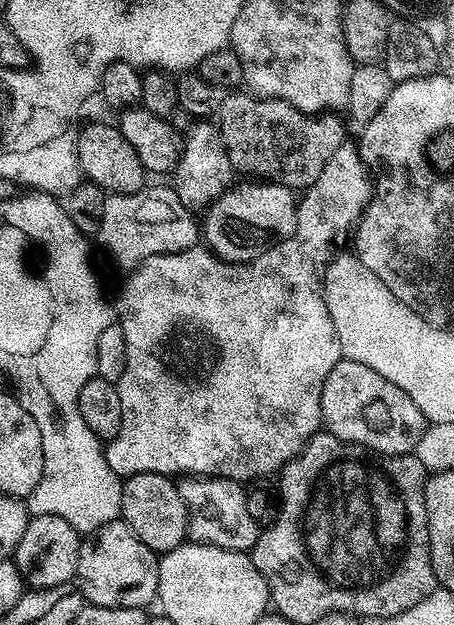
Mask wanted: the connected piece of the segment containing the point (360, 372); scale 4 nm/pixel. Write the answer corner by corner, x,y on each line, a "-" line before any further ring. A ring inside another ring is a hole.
343,358
333,372
325,376
321,388
321,412
323,426
333,437
368,446
379,456
412,453
429,425
421,408
417,408
397,384
389,384
389,380
373,372
373,368
365,368
365,364
357,364
357,360
348,358

